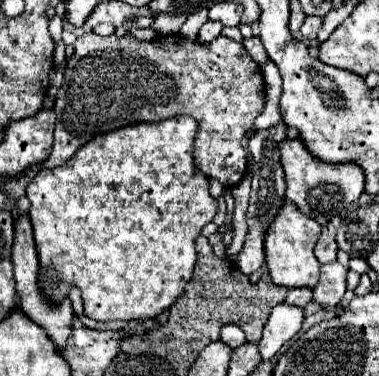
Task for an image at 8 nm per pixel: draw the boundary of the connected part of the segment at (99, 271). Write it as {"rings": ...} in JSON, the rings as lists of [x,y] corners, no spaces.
{"rings":[[[176,115],[176,117],[168,117],[162,121],[154,121],[154,123],[126,125],[126,127],[120,127],[120,129],[114,129],[114,131],[108,131],[108,133],[94,137],[64,165],[54,167],[54,169],[42,167],[36,173],[36,177],[26,187],[26,195],[32,203],[28,215],[30,215],[30,221],[34,227],[34,241],[36,241],[36,249],[38,249],[38,257],[40,257],[40,287],[50,301],[60,303],[66,297],[68,287],[76,285],[82,291],[84,311],[90,319],[96,319],[96,321],[116,321],[116,319],[132,321],[132,319],[156,317],[178,299],[178,295],[180,295],[182,287],[186,285],[186,281],[190,279],[194,263],[196,263],[194,241],[200,235],[202,227],[208,225],[218,211],[218,201],[208,191],[208,177],[202,175],[194,165],[196,133],[198,133],[198,121],[192,117],[186,117],[186,115]]]}

